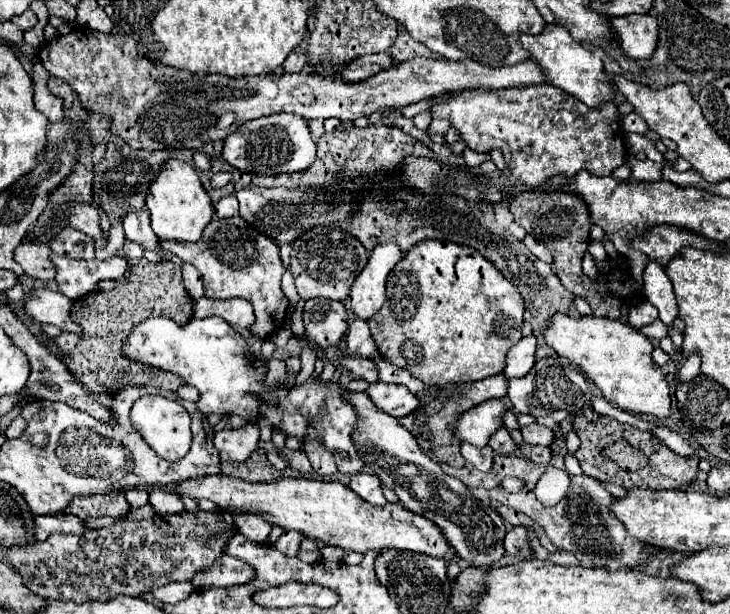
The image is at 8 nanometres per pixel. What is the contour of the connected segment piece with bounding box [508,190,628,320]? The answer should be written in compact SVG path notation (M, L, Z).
M532 190L532 192L522 192L518 196L514 196L510 200L510 212L514 214L516 222L520 222L520 226L526 228L528 234L534 234L536 240L542 240L546 244L546 248L550 248L552 256L554 256L554 268L556 268L556 276L560 278L560 282L576 296L582 296L592 312L596 316L604 316L604 318L614 318L620 320L626 312L628 312L628 304L622 298L616 296L606 296L602 298L598 292L598 286L594 280L590 280L584 272L582 272L582 258L584 252L588 250L590 244L590 210L586 206L586 202L572 194L572 192L546 192L546 190Z

